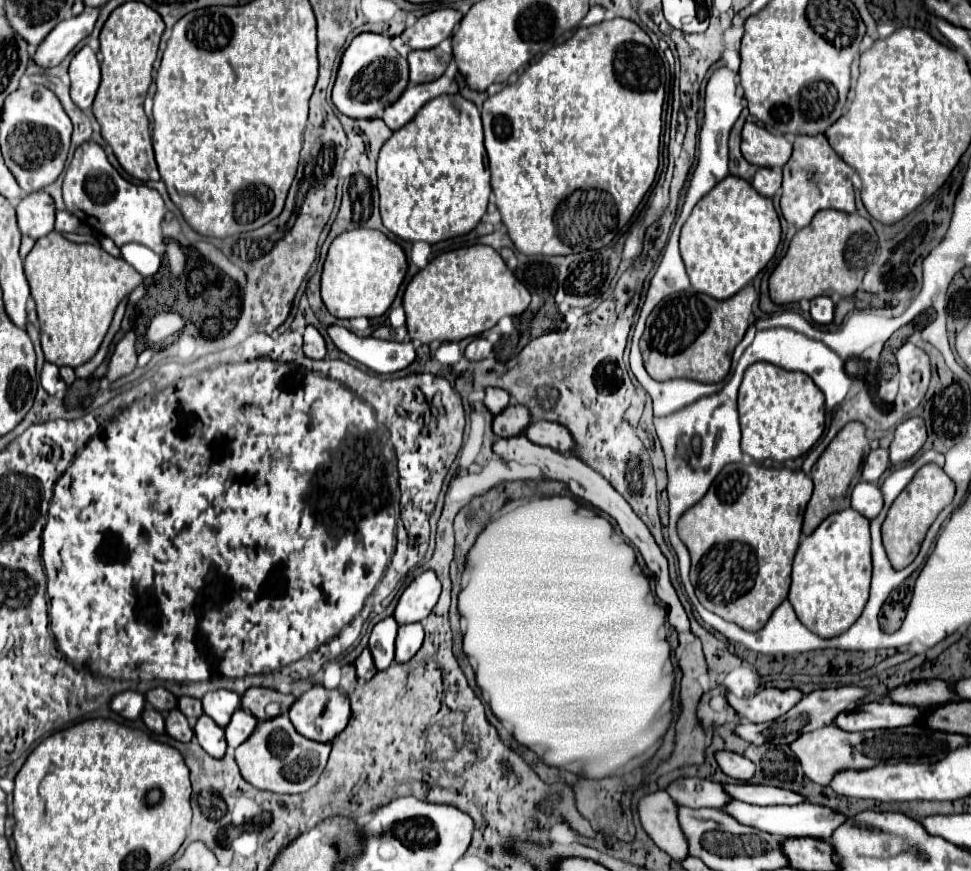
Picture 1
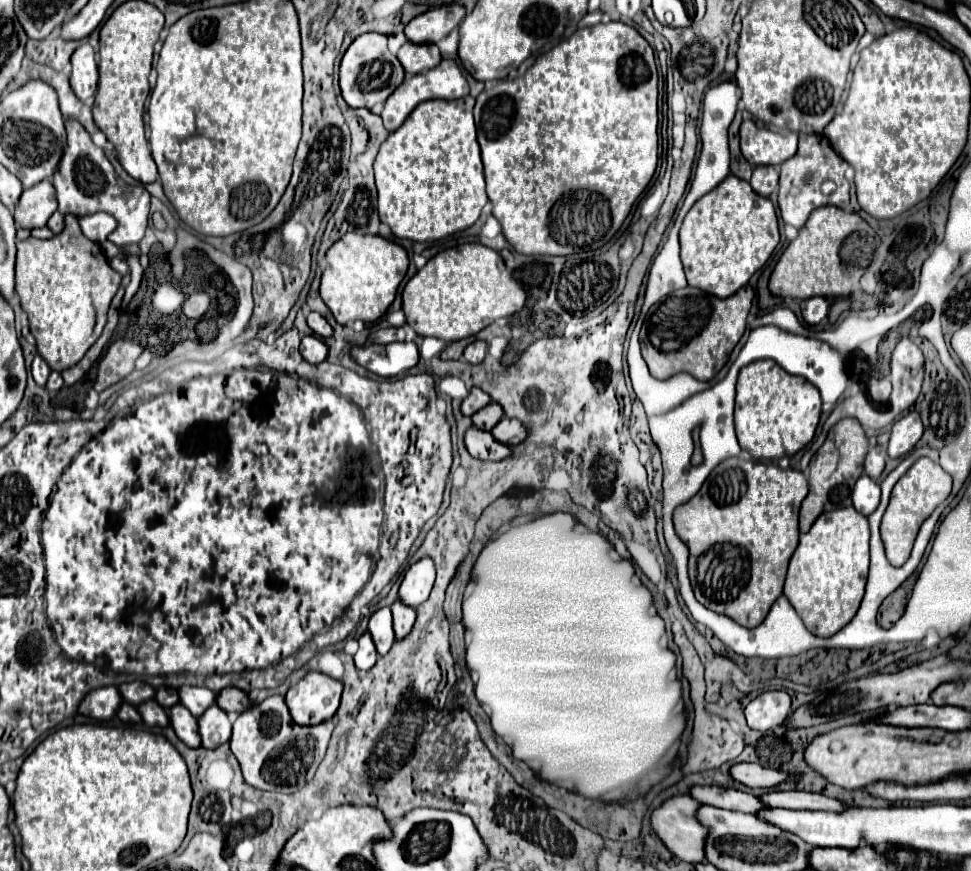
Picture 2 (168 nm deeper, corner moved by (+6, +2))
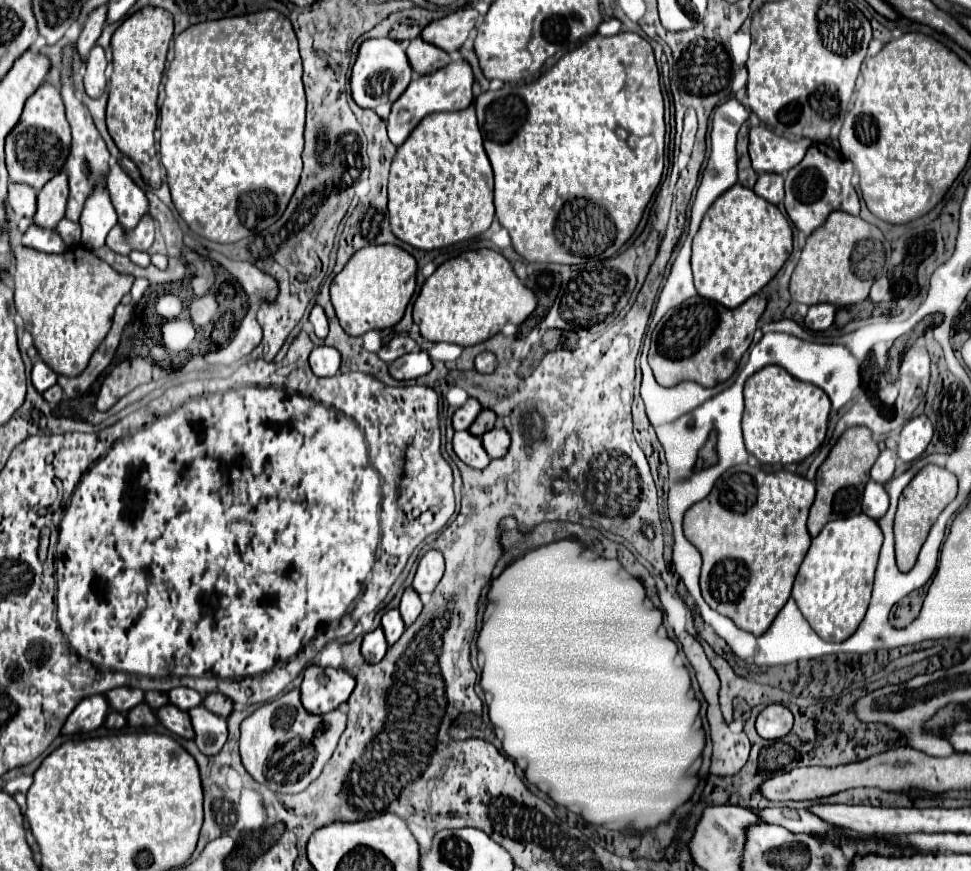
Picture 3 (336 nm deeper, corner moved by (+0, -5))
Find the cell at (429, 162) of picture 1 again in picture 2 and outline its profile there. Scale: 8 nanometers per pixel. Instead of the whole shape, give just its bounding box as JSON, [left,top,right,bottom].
[375,96,487,242]

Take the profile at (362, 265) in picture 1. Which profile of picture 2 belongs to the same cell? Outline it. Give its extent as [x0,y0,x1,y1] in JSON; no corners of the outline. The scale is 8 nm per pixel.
[319,234,409,324]

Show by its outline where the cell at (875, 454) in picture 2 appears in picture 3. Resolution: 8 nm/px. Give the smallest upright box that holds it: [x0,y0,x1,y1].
[871,449,897,485]

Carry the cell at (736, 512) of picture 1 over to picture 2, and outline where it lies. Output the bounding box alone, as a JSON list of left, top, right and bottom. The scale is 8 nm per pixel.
[675,458,808,628]

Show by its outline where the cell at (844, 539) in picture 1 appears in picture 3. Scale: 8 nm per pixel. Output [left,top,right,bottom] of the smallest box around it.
[793,513,883,643]

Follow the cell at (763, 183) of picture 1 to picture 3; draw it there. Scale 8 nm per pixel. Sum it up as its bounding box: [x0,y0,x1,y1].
[753,173,783,205]

